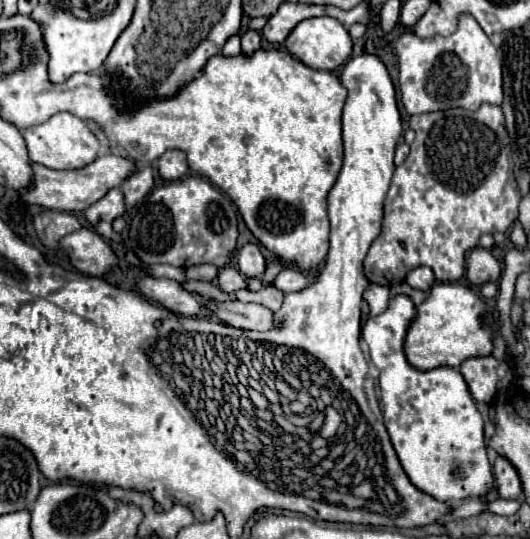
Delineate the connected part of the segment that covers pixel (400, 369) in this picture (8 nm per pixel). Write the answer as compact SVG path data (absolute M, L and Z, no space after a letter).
M399 294L389 298L383 314L369 316L363 324L363 340L369 346L371 362L379 370L383 416L393 448L409 480L433 498L453 502L467 496L485 496L493 486L493 476L483 442L483 416L459 370L441 366L421 372L409 366L403 340L413 318L415 304Z

